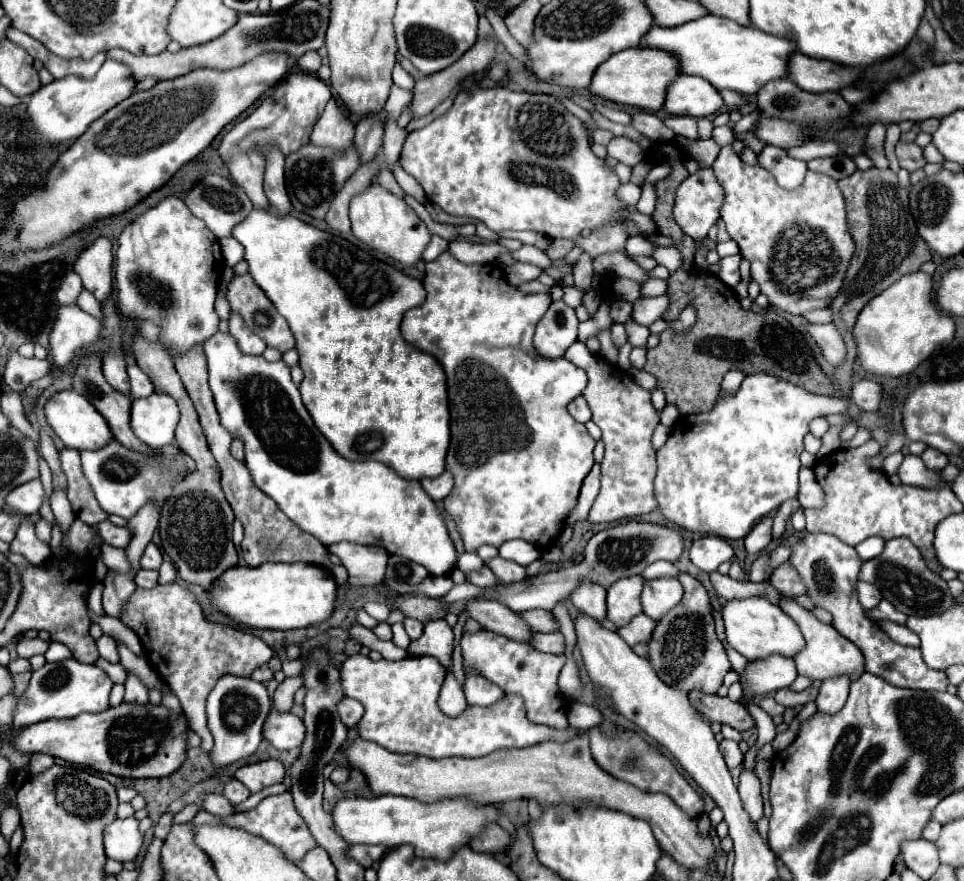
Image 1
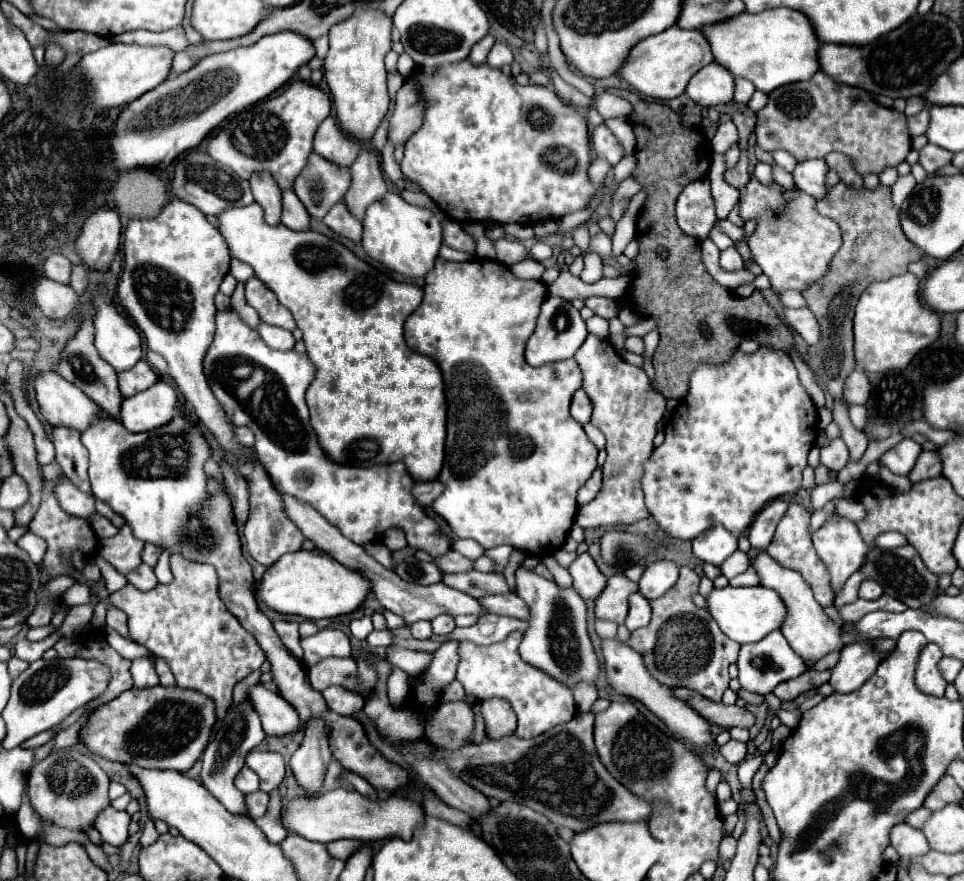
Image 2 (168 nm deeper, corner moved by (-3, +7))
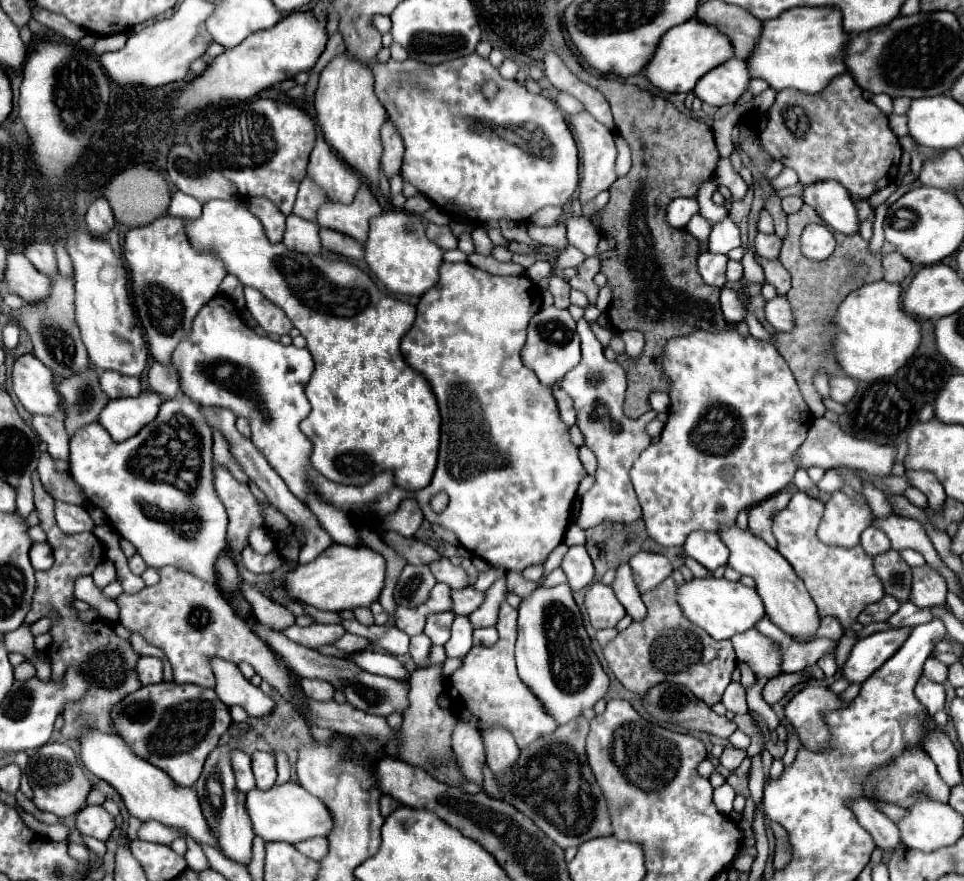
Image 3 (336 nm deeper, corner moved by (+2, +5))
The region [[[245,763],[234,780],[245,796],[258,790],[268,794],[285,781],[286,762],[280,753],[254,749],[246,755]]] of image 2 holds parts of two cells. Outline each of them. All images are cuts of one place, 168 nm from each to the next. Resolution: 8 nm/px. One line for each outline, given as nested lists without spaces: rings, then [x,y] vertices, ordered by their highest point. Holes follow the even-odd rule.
[[[254,749],[246,755],[245,763],[257,773],[260,779],[260,791],[268,794],[278,789],[285,781],[286,762],[280,753]]]
[[[245,764],[236,775],[234,785],[247,796],[249,793],[260,790],[260,779],[257,773]]]

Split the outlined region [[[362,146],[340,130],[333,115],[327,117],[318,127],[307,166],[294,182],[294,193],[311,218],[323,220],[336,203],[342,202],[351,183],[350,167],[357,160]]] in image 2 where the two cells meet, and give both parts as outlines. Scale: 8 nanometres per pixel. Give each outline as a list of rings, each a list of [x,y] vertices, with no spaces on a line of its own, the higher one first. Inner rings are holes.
[[[331,115],[321,123],[314,135],[313,152],[335,166],[350,168],[357,160],[362,146],[344,134]]]
[[[312,152],[308,158],[307,166],[303,168],[298,179],[295,179],[294,193],[299,197],[300,203],[303,203],[311,218],[323,220],[336,203],[342,202],[350,183],[350,168],[335,166],[335,164],[327,162],[324,157]]]

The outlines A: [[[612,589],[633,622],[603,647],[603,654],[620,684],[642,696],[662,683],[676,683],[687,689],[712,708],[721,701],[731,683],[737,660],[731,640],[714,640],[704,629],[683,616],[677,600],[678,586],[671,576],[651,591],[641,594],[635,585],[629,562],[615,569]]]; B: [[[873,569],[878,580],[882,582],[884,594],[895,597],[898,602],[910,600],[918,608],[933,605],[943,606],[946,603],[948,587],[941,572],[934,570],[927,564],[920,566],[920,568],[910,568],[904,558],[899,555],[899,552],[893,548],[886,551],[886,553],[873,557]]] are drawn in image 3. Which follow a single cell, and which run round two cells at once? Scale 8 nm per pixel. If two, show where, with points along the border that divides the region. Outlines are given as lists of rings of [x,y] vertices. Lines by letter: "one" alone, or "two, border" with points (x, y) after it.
A: two, border (641, 594), (640, 598), (645, 607), (646, 614), (642, 620), (633, 621)
B: two, border (912, 568), (911, 584), (909, 599)

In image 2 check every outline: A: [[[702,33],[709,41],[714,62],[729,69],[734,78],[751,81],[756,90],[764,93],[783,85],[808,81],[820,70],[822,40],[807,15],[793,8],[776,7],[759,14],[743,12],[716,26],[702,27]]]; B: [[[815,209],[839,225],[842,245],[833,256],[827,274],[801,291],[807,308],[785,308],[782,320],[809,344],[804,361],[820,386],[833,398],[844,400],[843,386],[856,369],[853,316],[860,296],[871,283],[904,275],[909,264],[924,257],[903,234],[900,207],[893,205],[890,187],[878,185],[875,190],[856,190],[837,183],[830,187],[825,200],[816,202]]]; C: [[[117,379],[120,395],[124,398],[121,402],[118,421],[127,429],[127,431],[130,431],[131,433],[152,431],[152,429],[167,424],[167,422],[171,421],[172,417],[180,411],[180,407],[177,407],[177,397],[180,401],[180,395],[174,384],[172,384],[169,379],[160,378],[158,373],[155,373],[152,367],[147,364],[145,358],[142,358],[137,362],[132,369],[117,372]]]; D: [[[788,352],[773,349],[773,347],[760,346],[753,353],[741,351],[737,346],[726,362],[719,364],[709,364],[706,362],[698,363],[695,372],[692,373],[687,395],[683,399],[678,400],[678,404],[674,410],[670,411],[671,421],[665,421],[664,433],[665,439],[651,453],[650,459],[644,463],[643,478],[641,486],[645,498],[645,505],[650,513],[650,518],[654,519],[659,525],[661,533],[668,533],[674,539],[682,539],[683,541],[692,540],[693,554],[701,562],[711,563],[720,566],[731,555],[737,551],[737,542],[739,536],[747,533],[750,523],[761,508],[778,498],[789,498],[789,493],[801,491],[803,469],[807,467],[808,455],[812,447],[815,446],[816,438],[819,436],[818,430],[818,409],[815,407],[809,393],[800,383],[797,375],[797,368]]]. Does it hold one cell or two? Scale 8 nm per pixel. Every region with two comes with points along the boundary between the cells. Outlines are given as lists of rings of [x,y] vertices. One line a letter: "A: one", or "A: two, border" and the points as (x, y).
A: one
B: two, border (807, 307), (819, 328), (818, 340), (815, 343), (809, 344)
C: two, border (159, 379), (144, 390), (124, 398)
D: two, border (738, 537), (724, 526), (716, 524), (707, 528), (692, 540)

